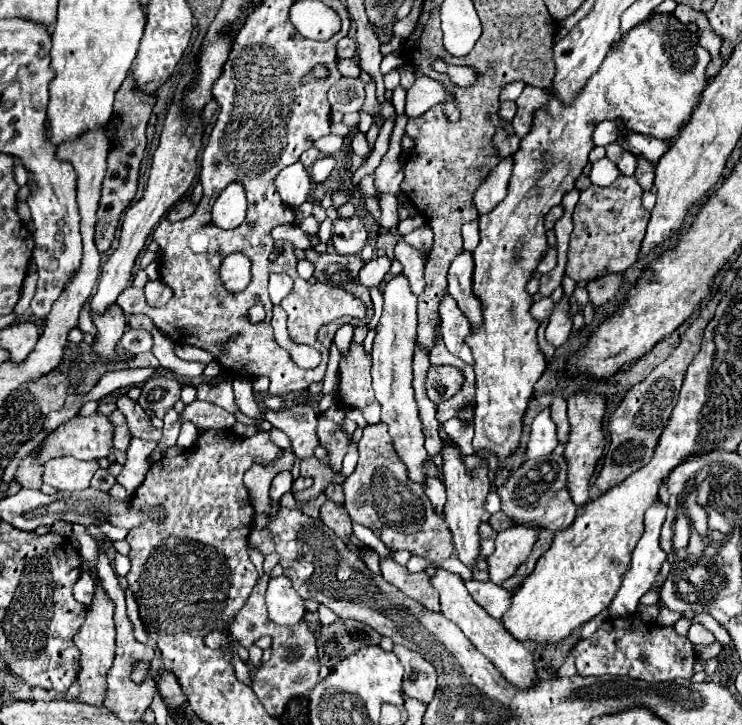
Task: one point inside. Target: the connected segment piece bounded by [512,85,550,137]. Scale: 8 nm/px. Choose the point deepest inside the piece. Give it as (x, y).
(533, 98)

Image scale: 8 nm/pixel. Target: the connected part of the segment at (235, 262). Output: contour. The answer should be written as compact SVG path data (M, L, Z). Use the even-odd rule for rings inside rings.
M230 253L222 259L222 265L218 269L220 281L226 291L240 293L250 285L252 273L250 273L250 259L244 253Z

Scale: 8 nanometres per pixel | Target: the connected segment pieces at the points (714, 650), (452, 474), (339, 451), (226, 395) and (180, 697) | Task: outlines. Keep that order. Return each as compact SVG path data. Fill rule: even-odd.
M718 641L710 645L694 645L694 652L699 659L704 661L717 657L720 651L723 649L723 645Z
M444 445L444 485L446 485L446 505L444 505L444 515L446 515L446 523L454 535L454 545L456 545L456 555L458 559L466 565L466 567L474 567L476 559L480 557L480 535L478 535L478 527L480 527L480 519L486 513L484 505L486 505L486 497L490 493L490 481L488 481L488 465L480 467L474 471L474 475L466 473L466 467L460 461L460 451L458 447L448 447Z
M318 413L318 427L316 427L316 433L318 433L318 439L320 439L320 445L328 451L330 455L330 467L332 471L340 471L342 467L342 459L348 451L348 445L350 445L350 437L344 433L344 429L334 423L332 419L328 419L326 415Z
M230 379L226 383L222 383L222 385L218 385L218 387L204 385L204 383L198 385L196 387L196 399L206 399L210 403L222 405L230 413L236 413L238 411L238 405L234 401L234 391L232 391L232 381Z
M164 673L160 679L156 679L156 685L160 689L160 695L168 701L168 709L180 707L180 705L186 703L184 693L182 693L182 689L176 683L176 677L172 673Z

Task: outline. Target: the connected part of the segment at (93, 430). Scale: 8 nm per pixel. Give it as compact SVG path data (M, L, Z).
M104 415L74 417L62 423L52 435L48 435L36 455L38 463L46 463L54 457L98 459L112 453L112 425Z

